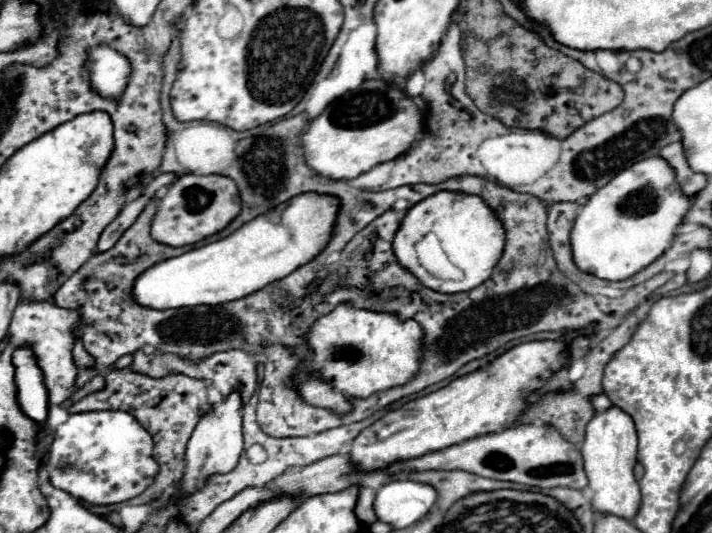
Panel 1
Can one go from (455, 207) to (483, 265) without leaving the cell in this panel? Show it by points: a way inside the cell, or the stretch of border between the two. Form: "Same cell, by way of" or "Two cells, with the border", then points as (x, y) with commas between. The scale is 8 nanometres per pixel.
Same cell, by way of (472, 232)

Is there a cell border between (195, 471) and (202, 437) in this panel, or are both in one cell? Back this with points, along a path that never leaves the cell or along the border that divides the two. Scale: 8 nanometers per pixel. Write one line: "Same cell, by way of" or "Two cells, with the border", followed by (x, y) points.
Same cell, by way of (194, 454)

